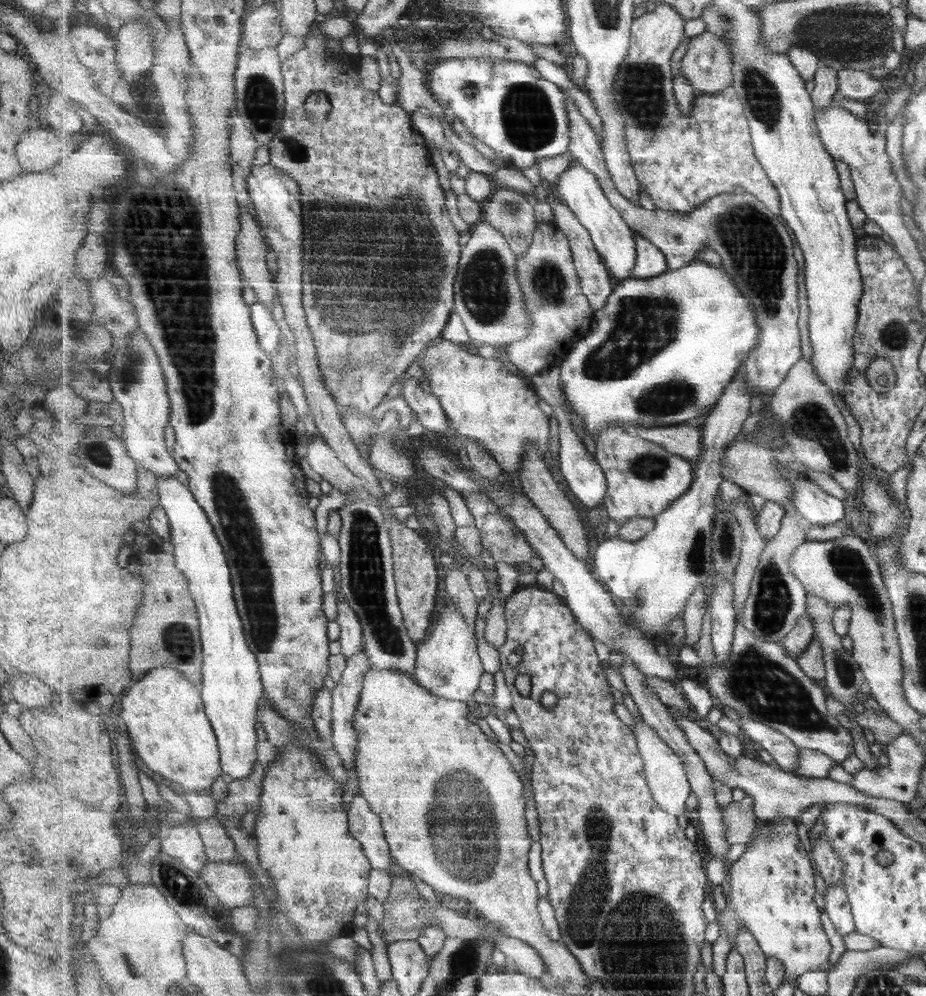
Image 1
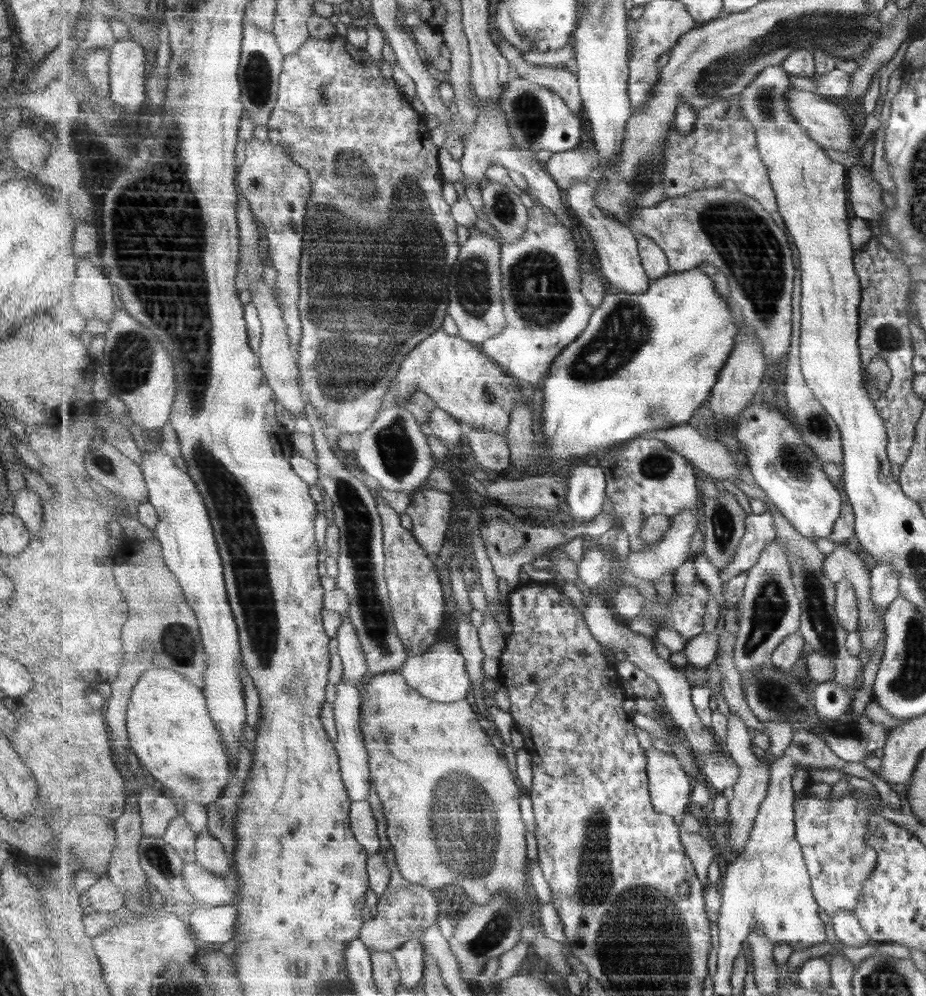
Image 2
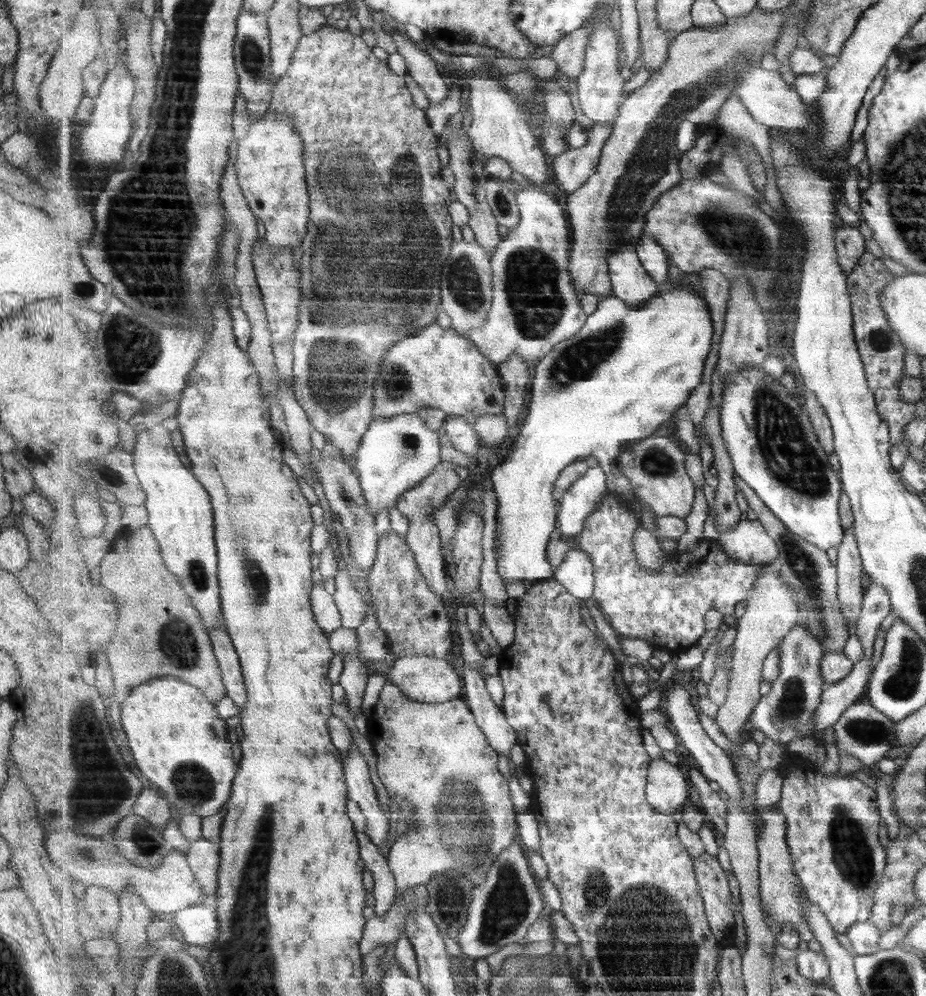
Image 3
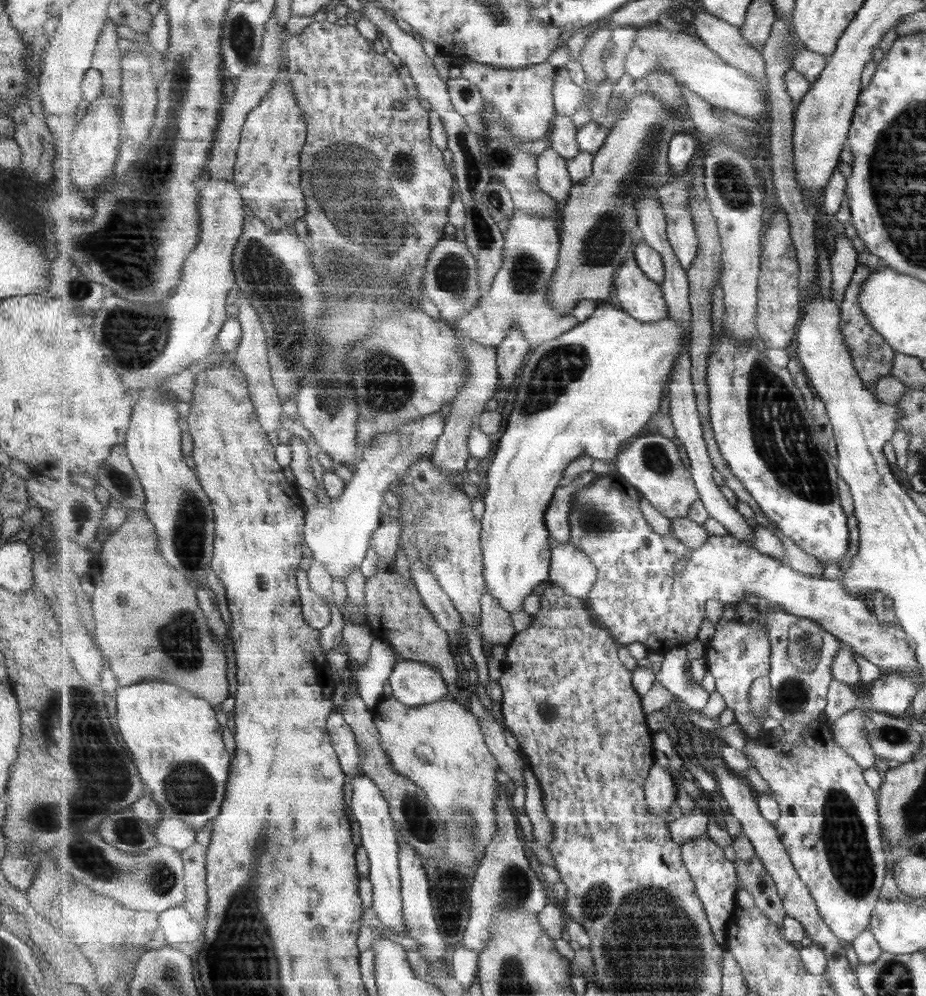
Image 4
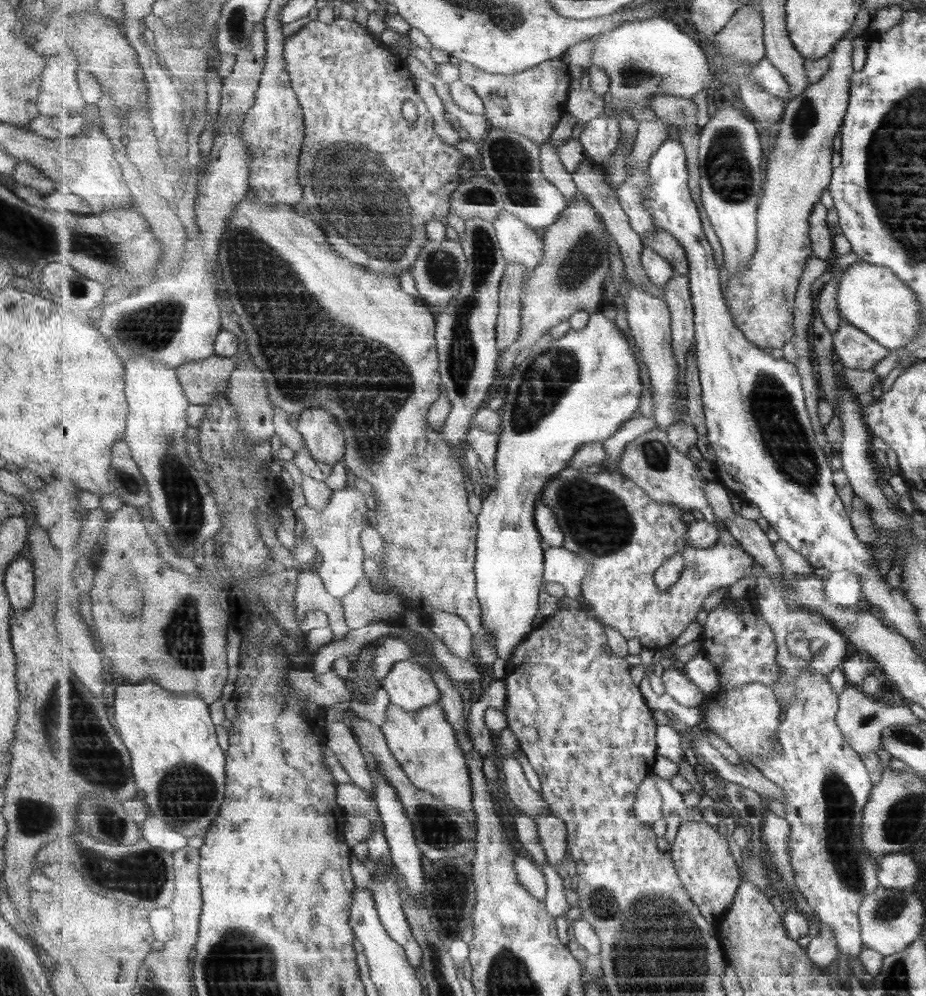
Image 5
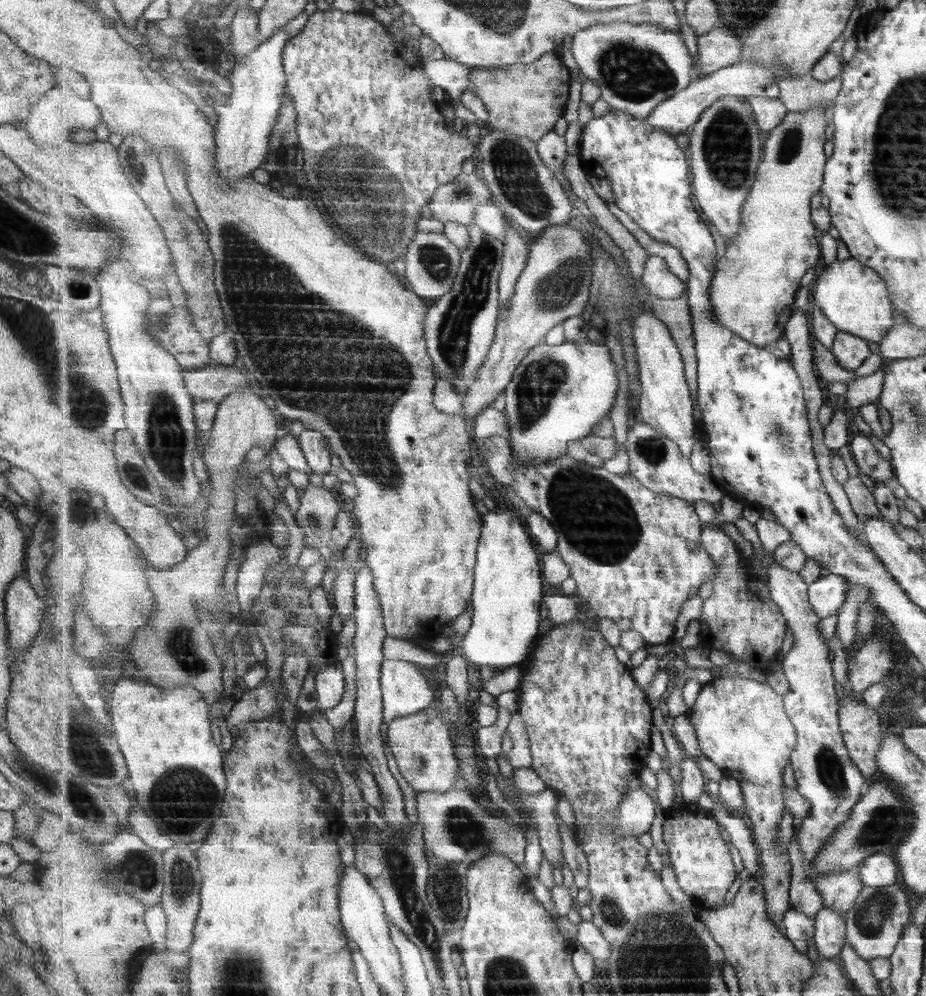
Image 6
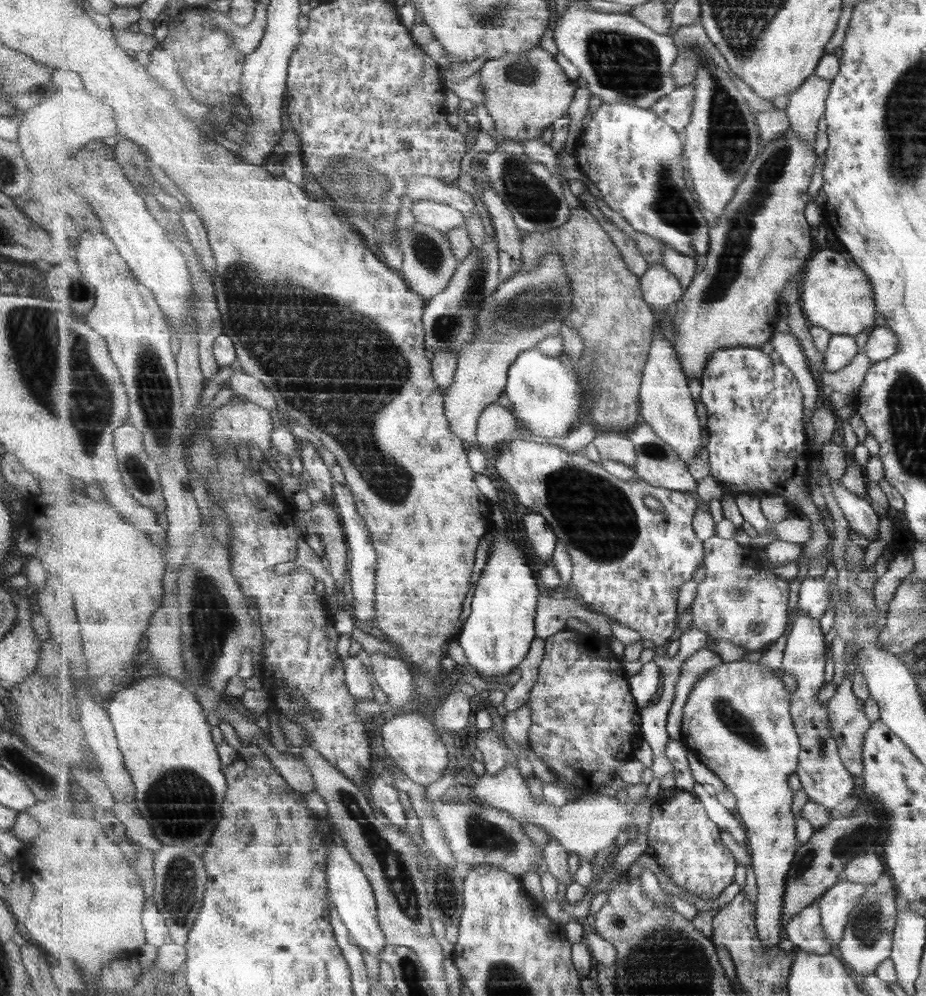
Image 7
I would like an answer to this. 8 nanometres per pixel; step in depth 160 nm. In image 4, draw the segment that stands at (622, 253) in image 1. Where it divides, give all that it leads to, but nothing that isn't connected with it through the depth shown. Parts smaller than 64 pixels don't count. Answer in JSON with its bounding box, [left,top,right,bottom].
[614,256,670,323]

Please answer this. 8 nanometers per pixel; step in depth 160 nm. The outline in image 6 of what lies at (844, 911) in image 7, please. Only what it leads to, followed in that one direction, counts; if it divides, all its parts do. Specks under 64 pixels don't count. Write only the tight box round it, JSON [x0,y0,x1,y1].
[815,906,847,958]

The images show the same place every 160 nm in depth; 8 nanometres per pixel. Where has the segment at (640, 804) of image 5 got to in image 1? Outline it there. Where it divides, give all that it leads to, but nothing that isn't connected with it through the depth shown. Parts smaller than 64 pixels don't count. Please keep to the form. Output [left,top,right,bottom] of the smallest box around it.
[632,719,692,816]

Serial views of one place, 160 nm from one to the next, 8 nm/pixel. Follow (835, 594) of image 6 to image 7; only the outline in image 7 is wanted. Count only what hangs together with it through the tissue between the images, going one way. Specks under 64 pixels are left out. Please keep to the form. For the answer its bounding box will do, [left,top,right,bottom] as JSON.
[798,577,830,620]

